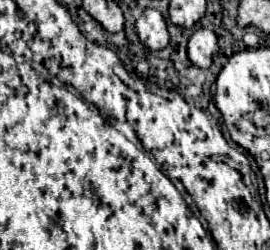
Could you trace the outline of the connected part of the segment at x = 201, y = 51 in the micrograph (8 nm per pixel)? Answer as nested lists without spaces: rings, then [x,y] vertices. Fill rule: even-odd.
[[[200,27],[192,33],[188,41],[188,57],[196,67],[210,67],[214,55],[218,53],[218,35],[206,27]]]

